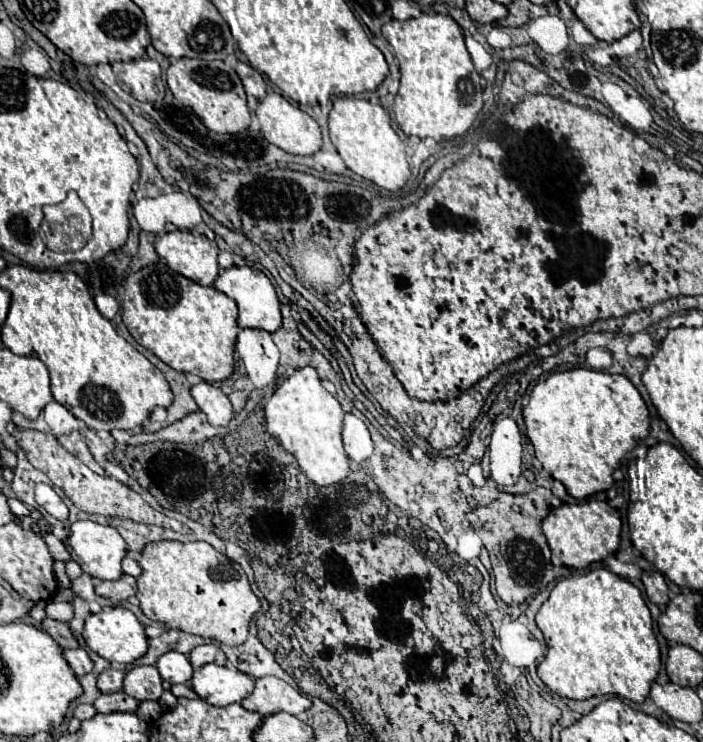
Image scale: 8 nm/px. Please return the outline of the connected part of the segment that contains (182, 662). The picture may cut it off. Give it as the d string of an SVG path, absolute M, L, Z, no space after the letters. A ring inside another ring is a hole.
M176 651L164 653L158 659L156 669L160 671L162 679L168 681L168 683L188 683L192 673L194 673L188 657L182 655L182 653L176 653Z

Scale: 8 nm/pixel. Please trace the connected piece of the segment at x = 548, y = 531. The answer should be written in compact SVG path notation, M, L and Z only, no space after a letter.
M590 499L580 503L564 503L552 509L544 519L542 529L552 553L558 555L566 567L586 569L590 563L604 561L610 553L618 549L622 521L618 511L612 509L606 501Z

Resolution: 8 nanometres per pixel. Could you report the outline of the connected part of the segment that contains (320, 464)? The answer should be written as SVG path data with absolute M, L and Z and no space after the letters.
M312 367L296 369L286 377L264 405L268 433L298 459L298 467L320 487L340 483L350 473L350 459L342 447L344 411L334 395L330 395Z

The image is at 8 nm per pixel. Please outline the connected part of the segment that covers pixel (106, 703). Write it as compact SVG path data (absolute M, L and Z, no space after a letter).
M124 691L116 693L100 693L94 701L94 707L98 713L112 713L112 711L136 711L140 705L138 699L126 695Z

